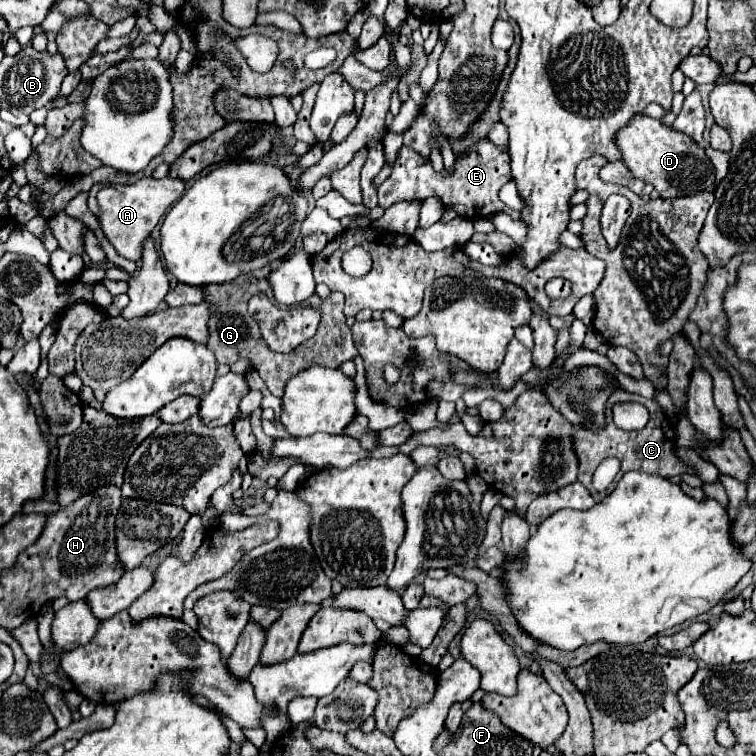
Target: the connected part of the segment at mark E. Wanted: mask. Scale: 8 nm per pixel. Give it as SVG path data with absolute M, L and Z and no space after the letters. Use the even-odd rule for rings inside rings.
M489 139L479 141L477 149L465 155L461 161L455 165L455 173L443 175L435 173L431 167L429 159L423 159L419 153L415 153L411 147L403 145L399 149L399 155L395 159L392 174L377 189L378 205L384 209L389 208L393 203L401 199L427 199L427 197L437 197L441 199L447 207L457 211L463 217L469 219L479 219L479 217L489 217L493 213L505 211L513 219L519 219L519 211L509 209L505 203L499 199L499 189L503 183L511 179L511 165L509 165L509 155L501 149L497 149Z

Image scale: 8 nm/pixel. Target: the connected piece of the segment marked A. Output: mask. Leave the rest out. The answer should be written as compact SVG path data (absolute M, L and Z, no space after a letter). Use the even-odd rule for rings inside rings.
M145 177L139 179L133 185L109 185L101 187L97 193L97 205L99 205L99 223L105 239L115 247L115 251L131 261L141 259L141 243L151 235L155 225L161 221L161 217L167 213L167 209L179 201L179 197L185 191L185 183L181 179L153 179Z

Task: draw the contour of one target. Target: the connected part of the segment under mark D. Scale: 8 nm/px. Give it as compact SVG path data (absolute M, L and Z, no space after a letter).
M645 115L633 117L633 121L617 133L617 145L623 153L623 163L631 169L631 173L641 177L645 183L651 183L663 199L715 189L715 167L705 151L689 135L665 127L657 119Z

